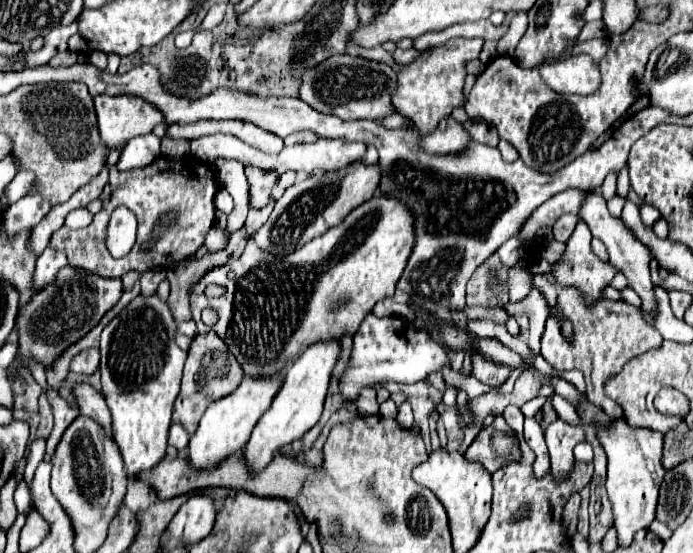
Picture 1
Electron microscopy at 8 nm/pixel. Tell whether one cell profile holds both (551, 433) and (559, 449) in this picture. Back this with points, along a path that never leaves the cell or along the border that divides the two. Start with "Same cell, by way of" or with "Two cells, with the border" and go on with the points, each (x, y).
Same cell, by way of (558, 450)

